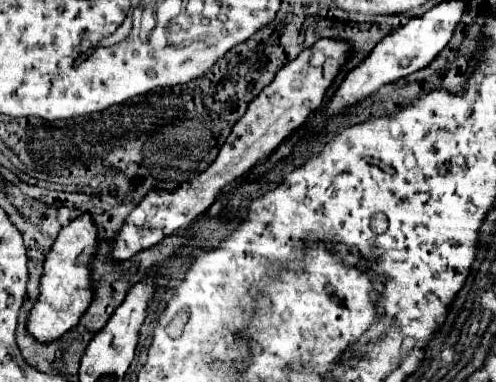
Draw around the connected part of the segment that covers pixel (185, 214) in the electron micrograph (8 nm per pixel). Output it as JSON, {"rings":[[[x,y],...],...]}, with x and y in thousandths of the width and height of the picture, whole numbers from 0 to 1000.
{"rings":[[[643,102],[631,123],[615,128],[599,154],[579,165],[554,207],[502,270],[494,301],[474,322],[466,353],[450,374],[442,411],[433,427],[409,448],[401,463],[393,463],[381,479],[369,479],[353,500],[304,500],[280,542],[256,568],[248,599],[236,610],[228,678],[260,678],[276,657],[308,647],[325,636],[333,620],[349,615],[353,605],[377,594],[389,573],[397,573],[405,558],[413,558],[429,526],[433,510],[462,479],[478,474],[486,458],[494,458],[522,416],[542,411],[599,332],[607,332],[623,296],[631,296],[655,254],[659,228],[683,191],[683,181],[700,160],[704,123],[688,107],[671,102]]]}

